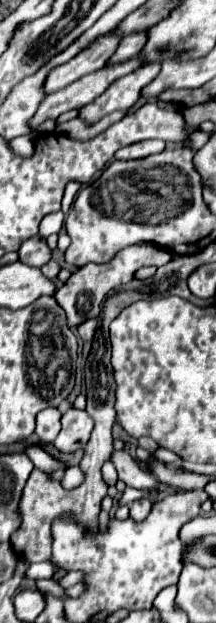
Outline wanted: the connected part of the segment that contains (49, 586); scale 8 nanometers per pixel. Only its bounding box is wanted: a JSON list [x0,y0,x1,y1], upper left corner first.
[36,579,65,600]

